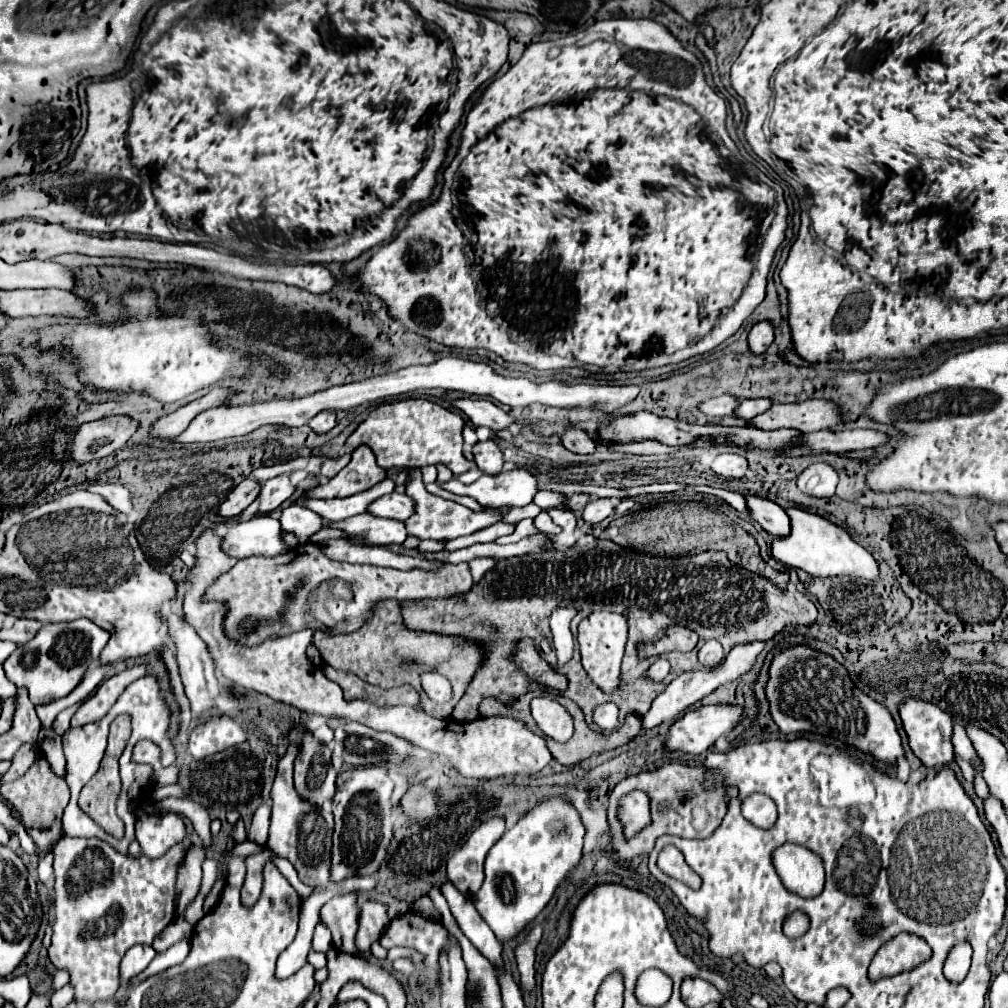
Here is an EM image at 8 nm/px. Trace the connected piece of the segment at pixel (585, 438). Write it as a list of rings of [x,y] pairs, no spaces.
[[[578,425],[574,427],[566,427],[566,431],[562,433],[562,445],[572,451],[572,453],[582,453],[582,455],[590,455],[590,453],[596,453],[598,447],[594,443],[594,439],[584,431],[580,429]]]

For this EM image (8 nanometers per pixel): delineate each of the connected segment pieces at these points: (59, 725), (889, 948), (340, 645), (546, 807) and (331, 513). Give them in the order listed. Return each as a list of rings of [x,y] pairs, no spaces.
[[[83,702],[77,703],[68,707],[68,709],[64,709],[58,717],[56,717],[56,721],[54,721],[54,725],[52,725],[52,729],[58,733],[58,735],[64,735],[66,731],[68,731],[68,727],[70,727],[70,717],[76,713],[78,708],[82,705]]]
[[[910,933],[896,935],[876,953],[870,965],[870,979],[882,979],[898,975],[902,971],[910,971],[928,957],[930,957],[930,947],[920,937]]]
[[[382,601],[370,621],[364,623],[362,629],[348,633],[348,635],[326,635],[322,631],[314,633],[314,645],[320,649],[322,659],[326,665],[338,669],[338,671],[350,671],[358,675],[362,681],[370,685],[378,685],[382,689],[392,689],[402,683],[414,685],[414,673],[406,673],[400,667],[396,667],[402,659],[416,659],[420,663],[426,663],[426,669],[436,669],[440,675],[444,675],[454,689],[454,699],[450,705],[454,705],[470,685],[476,671],[482,667],[482,661],[486,659],[484,647],[476,641],[458,637],[458,635],[438,635],[430,631],[414,631],[404,625],[402,609],[398,601]]]
[[[556,797],[532,809],[488,851],[486,879],[472,901],[500,943],[516,937],[548,905],[568,871],[580,863],[584,833],[578,811]]]
[[[384,479],[380,483],[376,483],[374,487],[356,493],[354,497],[333,498],[333,499],[306,499],[302,501],[302,505],[310,511],[314,511],[316,515],[320,515],[322,521],[340,521],[346,517],[352,517],[356,513],[364,513],[366,507],[380,499],[386,493],[394,491],[394,481],[392,479]]]

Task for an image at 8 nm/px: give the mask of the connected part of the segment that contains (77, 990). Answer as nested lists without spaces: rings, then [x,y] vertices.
[[[62,837],[62,841],[54,847],[54,911],[56,911],[56,919],[52,925],[52,945],[48,947],[48,957],[52,961],[52,965],[56,969],[64,969],[70,973],[70,985],[74,987],[74,999],[78,1001],[106,1001],[112,999],[120,987],[120,961],[126,955],[126,951],[134,945],[152,945],[154,937],[158,933],[164,931],[166,925],[170,925],[176,919],[176,909],[174,909],[174,883],[176,883],[176,873],[184,861],[186,855],[186,847],[184,845],[176,845],[172,847],[164,857],[152,861],[148,857],[130,857],[130,855],[122,855],[116,849],[112,849],[108,843],[100,841],[100,839],[70,839],[70,837]]]

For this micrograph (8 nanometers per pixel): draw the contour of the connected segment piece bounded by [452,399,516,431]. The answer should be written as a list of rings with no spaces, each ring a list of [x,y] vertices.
[[[458,399],[452,403],[454,407],[458,407],[460,411],[464,411],[470,421],[480,427],[490,427],[492,431],[500,431],[500,429],[510,429],[510,425],[516,423],[516,419],[508,413],[504,413],[500,407],[496,407],[492,401],[484,401],[484,399]]]

